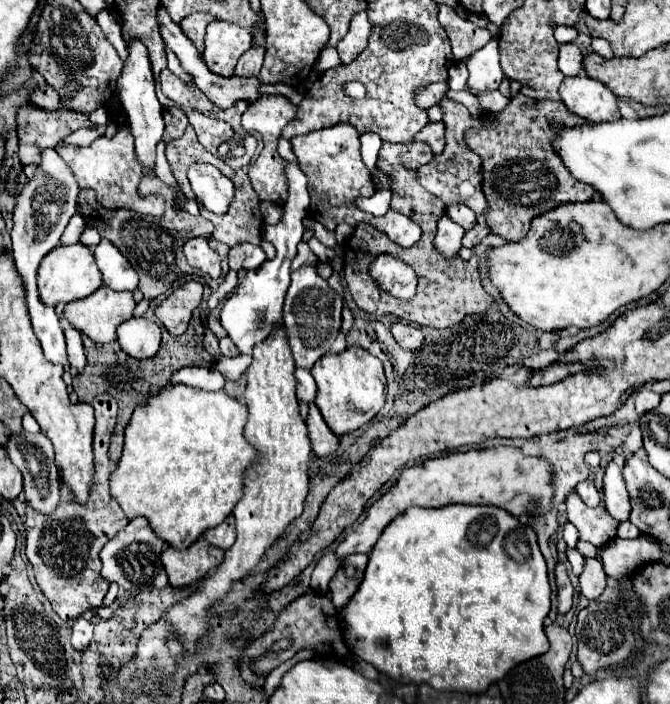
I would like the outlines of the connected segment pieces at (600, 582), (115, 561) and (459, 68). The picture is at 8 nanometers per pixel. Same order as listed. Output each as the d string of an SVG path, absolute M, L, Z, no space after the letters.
M585 559L585 569L579 575L579 583L581 583L581 593L591 601L603 593L605 571L599 559Z
M137 517L137 519L129 521L129 525L123 531L119 531L119 535L115 535L101 549L101 563L103 563L101 575L109 583L117 583L125 591L139 591L143 587L149 587L153 583L153 579L157 577L157 573L163 569L161 567L163 547L165 547L165 543L151 531L147 519Z
M455 63L453 67L449 67L449 89L455 89L455 91L461 91L465 89L465 83L467 83L467 67L465 63Z

